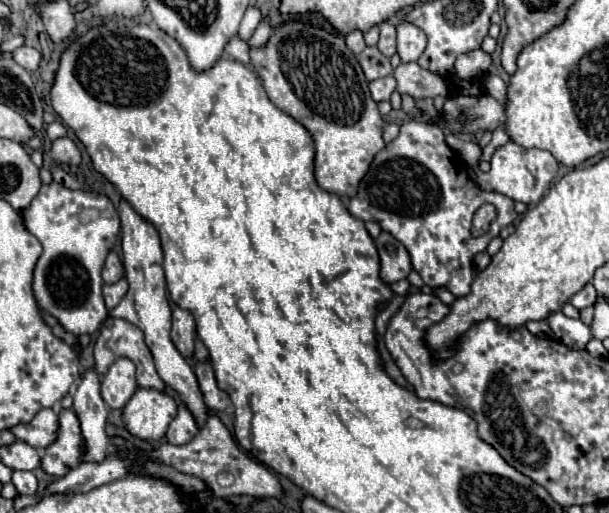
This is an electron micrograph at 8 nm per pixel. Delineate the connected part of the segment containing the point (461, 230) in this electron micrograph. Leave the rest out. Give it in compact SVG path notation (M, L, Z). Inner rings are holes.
M410 120L400 126L398 138L394 138L382 152L374 156L374 162L360 182L358 194L350 198L348 202L348 212L360 220L374 220L380 224L382 230L390 232L394 238L398 238L406 250L410 252L412 258L412 268L422 276L424 284L432 288L448 288L454 296L466 296L470 292L470 284L474 280L474 256L478 252L484 252L486 246L490 244L492 238L500 234L500 230L508 224L514 224L518 214L514 212L514 200L498 194L498 192L486 192L478 188L470 178L468 178L468 168L466 176L462 174L456 154L450 150L450 146L444 142L444 130L440 126L432 126L424 120ZM482 204L494 204L498 210L498 218L490 226L490 232L472 238L470 228L472 228L472 216Z

